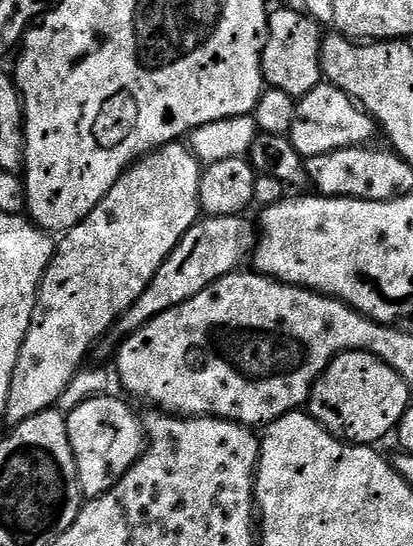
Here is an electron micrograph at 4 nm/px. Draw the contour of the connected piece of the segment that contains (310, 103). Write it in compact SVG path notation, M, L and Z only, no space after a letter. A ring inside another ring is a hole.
M323 83L306 93L297 102L294 110L294 122L288 134L290 142L303 157L315 157L321 153L330 153L334 149L362 147L376 134L376 122L369 113L363 111L346 94L335 85Z

